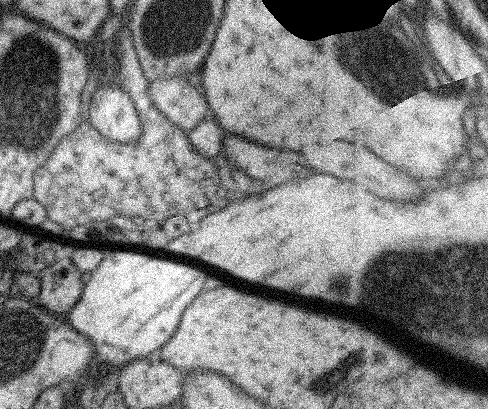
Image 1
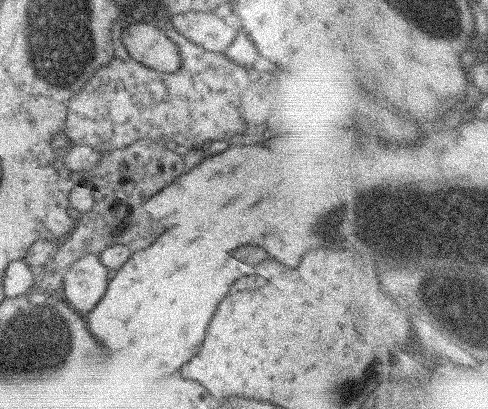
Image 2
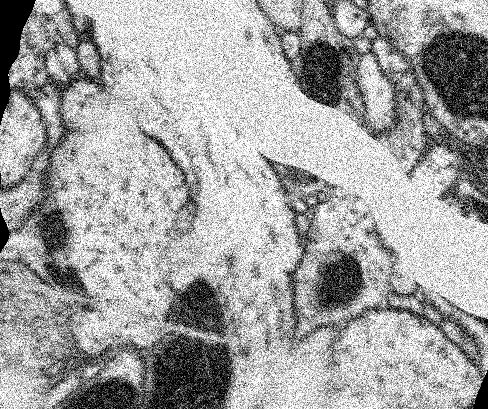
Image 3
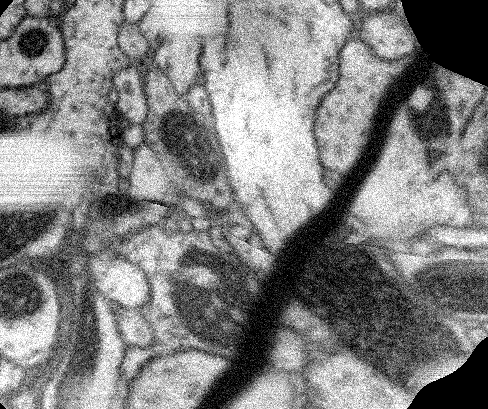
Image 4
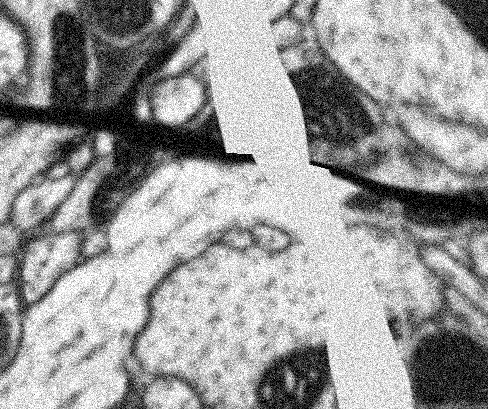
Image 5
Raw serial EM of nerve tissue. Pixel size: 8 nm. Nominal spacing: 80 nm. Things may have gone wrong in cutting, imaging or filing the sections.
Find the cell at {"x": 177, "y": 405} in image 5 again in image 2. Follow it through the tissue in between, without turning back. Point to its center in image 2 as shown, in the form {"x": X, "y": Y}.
{"x": 177, "y": 402}

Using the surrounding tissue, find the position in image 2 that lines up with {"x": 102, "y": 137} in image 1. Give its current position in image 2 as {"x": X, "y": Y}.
{"x": 131, "y": 61}

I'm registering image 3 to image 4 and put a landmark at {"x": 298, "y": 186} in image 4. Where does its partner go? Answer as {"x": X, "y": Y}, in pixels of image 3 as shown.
{"x": 221, "y": 206}

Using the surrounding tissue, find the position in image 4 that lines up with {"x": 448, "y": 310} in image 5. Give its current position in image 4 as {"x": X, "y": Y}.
{"x": 466, "y": 204}

